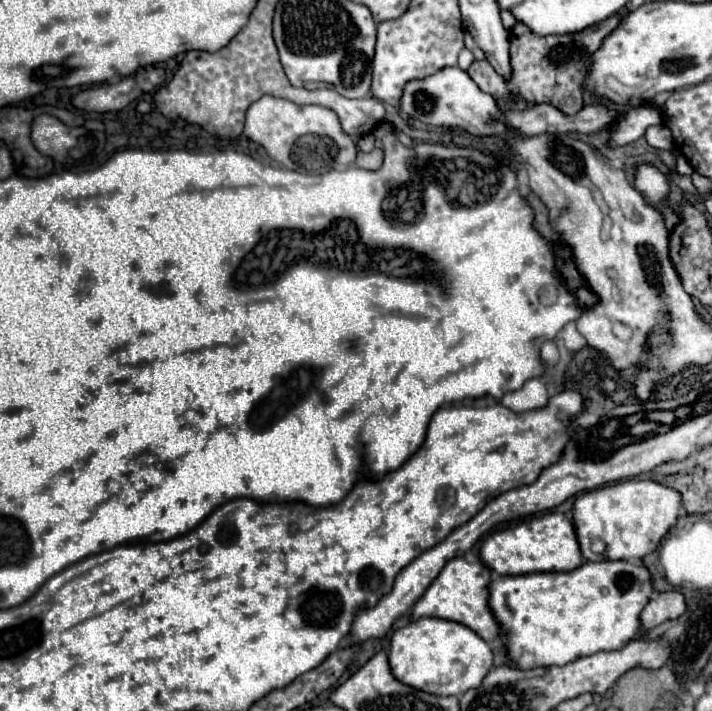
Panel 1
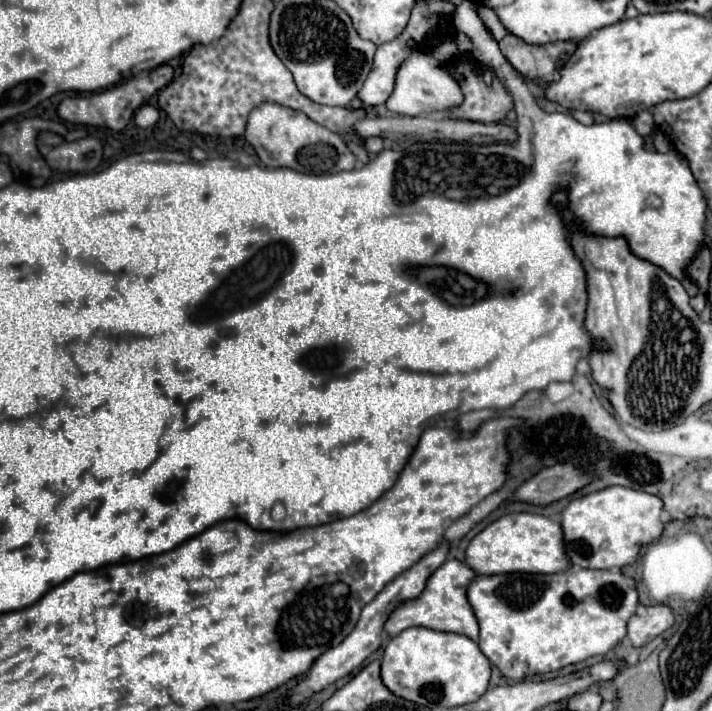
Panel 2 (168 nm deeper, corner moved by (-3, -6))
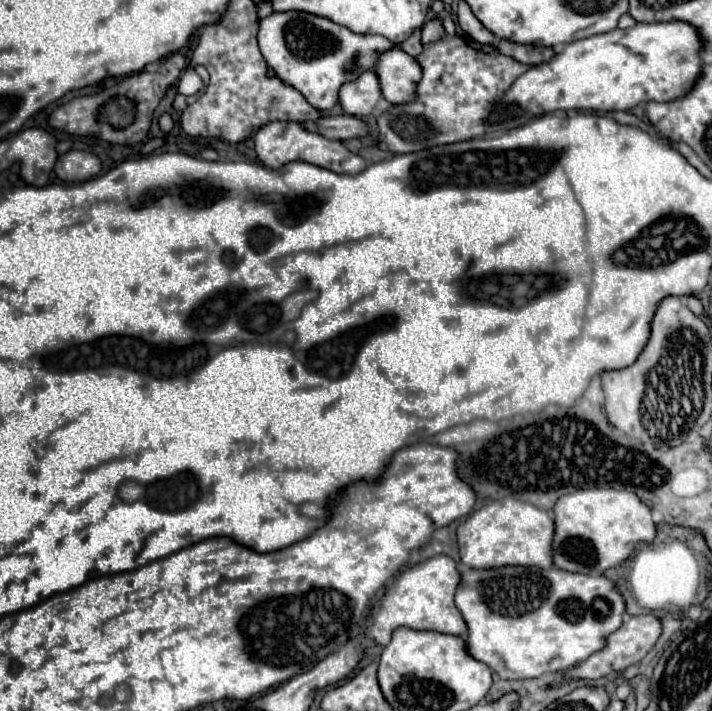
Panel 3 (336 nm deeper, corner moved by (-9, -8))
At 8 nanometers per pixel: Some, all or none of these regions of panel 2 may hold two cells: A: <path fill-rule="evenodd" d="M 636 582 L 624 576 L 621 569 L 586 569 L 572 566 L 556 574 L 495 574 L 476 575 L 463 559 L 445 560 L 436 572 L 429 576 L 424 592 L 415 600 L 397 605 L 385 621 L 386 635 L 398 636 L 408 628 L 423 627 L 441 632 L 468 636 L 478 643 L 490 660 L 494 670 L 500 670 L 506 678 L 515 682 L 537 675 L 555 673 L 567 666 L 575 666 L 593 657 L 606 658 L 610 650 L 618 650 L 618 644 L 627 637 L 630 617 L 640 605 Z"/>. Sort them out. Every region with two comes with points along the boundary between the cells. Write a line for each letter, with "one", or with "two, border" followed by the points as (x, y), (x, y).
A: two, border (477, 575), (467, 586), (466, 596), (479, 626), (478, 642)

